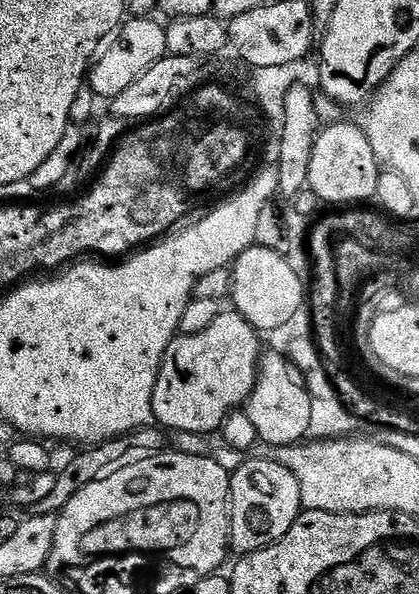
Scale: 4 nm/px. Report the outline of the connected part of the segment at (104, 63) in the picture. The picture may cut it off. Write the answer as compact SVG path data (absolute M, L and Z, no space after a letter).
M152 18L132 19L136 20L125 19L120 27L115 28L98 46L86 77L97 97L111 98L122 94L122 90L126 90L130 82L142 78L142 74L146 74L146 70L150 70L150 66L154 66L154 62L158 62L168 51L166 28L163 23L160 25L148 20Z

